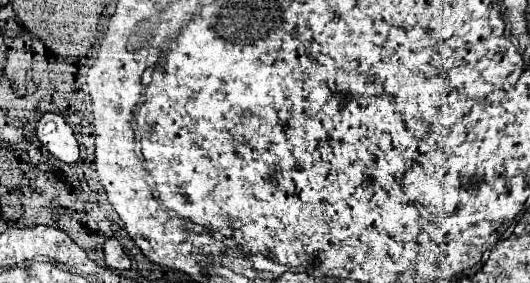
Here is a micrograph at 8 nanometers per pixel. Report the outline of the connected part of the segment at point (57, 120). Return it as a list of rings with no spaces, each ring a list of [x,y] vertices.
[[[47,112],[37,122],[37,138],[41,144],[61,162],[73,164],[79,160],[79,144],[65,118],[55,112]]]

